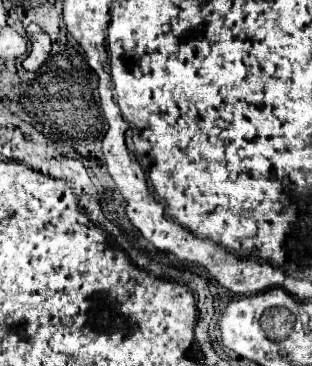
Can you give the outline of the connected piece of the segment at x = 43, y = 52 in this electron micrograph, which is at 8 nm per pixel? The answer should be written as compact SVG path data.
M30 24L26 28L26 32L30 38L32 50L30 50L30 56L22 62L22 66L26 70L38 70L42 66L42 62L50 56L50 36L46 32L42 32L36 24Z

